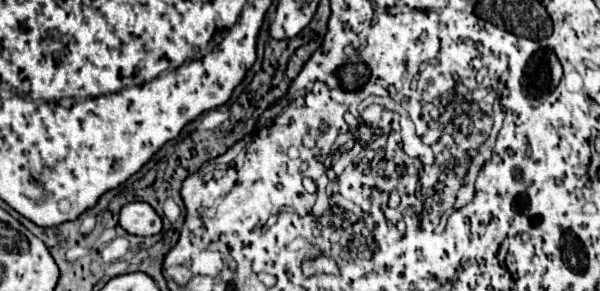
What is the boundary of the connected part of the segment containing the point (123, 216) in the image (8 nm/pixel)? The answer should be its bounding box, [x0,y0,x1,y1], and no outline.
[120,202,162,236]

